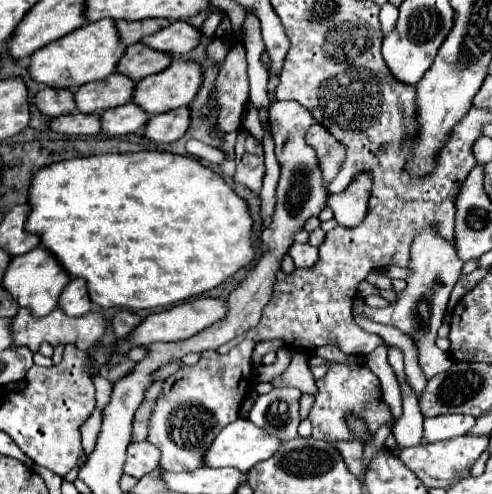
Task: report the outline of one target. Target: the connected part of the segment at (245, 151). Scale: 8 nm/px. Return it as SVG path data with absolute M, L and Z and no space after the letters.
M239 132L237 136L237 172L233 176L235 182L241 182L255 194L259 194L263 176L265 176L265 164L263 164L263 148L255 142L255 138L245 136Z

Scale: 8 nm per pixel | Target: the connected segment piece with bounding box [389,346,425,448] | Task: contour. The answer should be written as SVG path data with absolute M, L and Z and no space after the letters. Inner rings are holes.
M391 346L389 348L389 364L393 366L395 374L397 374L397 382L401 388L401 396L403 396L403 416L395 422L393 434L397 438L397 444L401 448L413 446L421 442L421 432L423 432L423 416L419 410L419 400L411 388L411 384L407 382L407 374L403 368L403 354L399 348Z

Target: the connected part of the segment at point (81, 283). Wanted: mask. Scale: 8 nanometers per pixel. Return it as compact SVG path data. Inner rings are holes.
M75 278L63 288L63 292L59 296L59 308L67 316L83 316L83 314L91 312L91 300L87 294L85 280Z

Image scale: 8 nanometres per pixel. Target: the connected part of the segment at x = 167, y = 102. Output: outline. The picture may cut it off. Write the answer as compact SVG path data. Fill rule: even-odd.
M175 60L159 74L145 76L135 84L131 102L149 116L187 106L201 86L201 66L197 62Z

